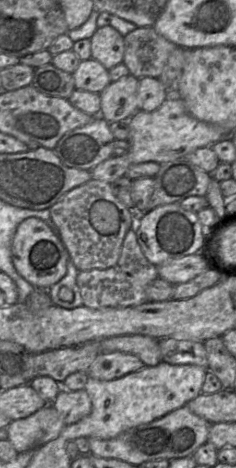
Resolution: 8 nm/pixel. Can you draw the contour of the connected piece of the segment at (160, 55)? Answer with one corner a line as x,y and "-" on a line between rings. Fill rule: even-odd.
137,27
124,36
123,64
137,77
155,77
163,71
170,53
180,47
158,34
154,27

